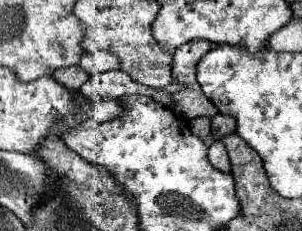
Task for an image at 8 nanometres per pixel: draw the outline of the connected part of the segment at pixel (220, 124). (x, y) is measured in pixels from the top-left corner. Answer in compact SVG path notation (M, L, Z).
M214 115L212 117L212 133L214 135L228 135L228 133L232 133L234 131L234 127L236 127L236 121L232 119L232 117L228 117L228 115Z

